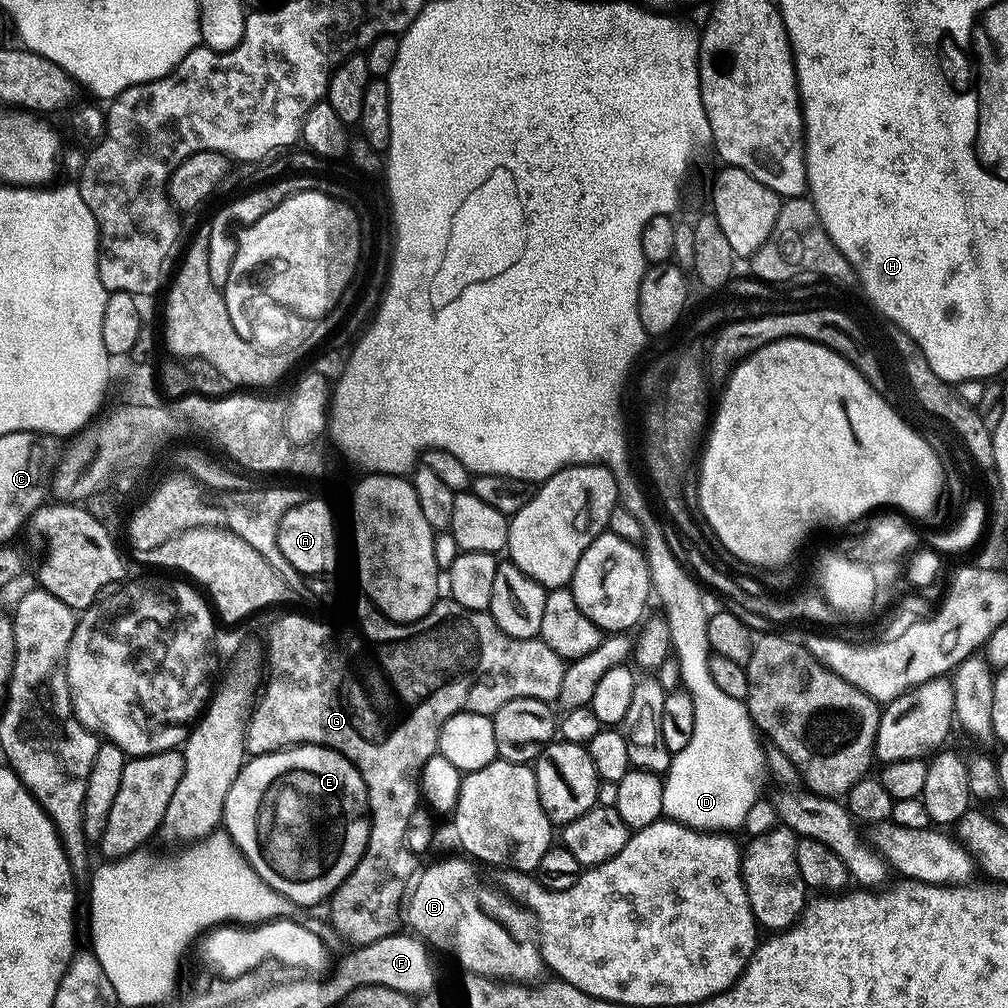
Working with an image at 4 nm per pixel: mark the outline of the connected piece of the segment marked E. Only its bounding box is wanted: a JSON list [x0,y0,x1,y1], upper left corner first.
[223,744,368,906]

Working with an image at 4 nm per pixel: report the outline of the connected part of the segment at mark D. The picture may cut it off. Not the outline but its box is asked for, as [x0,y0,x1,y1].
[646,531,770,830]

